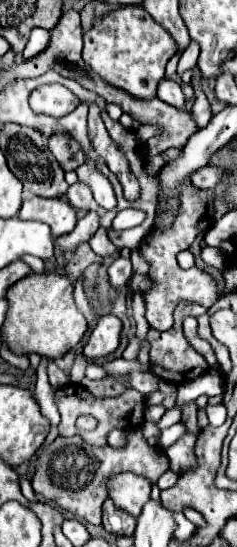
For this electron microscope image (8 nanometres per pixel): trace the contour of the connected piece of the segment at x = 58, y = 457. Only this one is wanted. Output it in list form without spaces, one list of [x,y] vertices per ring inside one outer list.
[[[142,431],[128,433],[128,445],[124,449],[92,447],[82,441],[80,435],[74,437],[56,437],[56,441],[40,455],[36,475],[32,479],[32,487],[38,495],[48,501],[54,501],[62,509],[70,511],[76,519],[88,521],[92,525],[102,525],[102,505],[108,498],[104,479],[112,473],[130,471],[134,475],[146,477],[150,483],[156,483],[164,471],[170,469],[170,461],[162,449],[150,447],[142,437]]]

